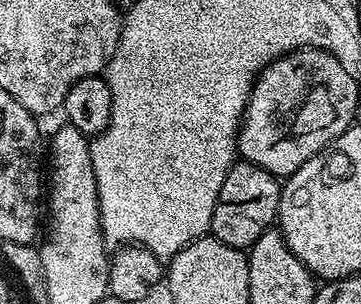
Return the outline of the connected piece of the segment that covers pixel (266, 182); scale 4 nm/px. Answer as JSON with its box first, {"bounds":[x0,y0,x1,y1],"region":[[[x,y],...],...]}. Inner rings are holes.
{"bounds":[210,160,282,250],"region":[[[239,160],[228,171],[224,187],[220,187],[220,195],[212,211],[210,233],[220,243],[228,243],[228,247],[249,250],[256,239],[260,239],[260,235],[275,224],[281,198],[282,185],[279,178],[256,167],[251,161]]]}

